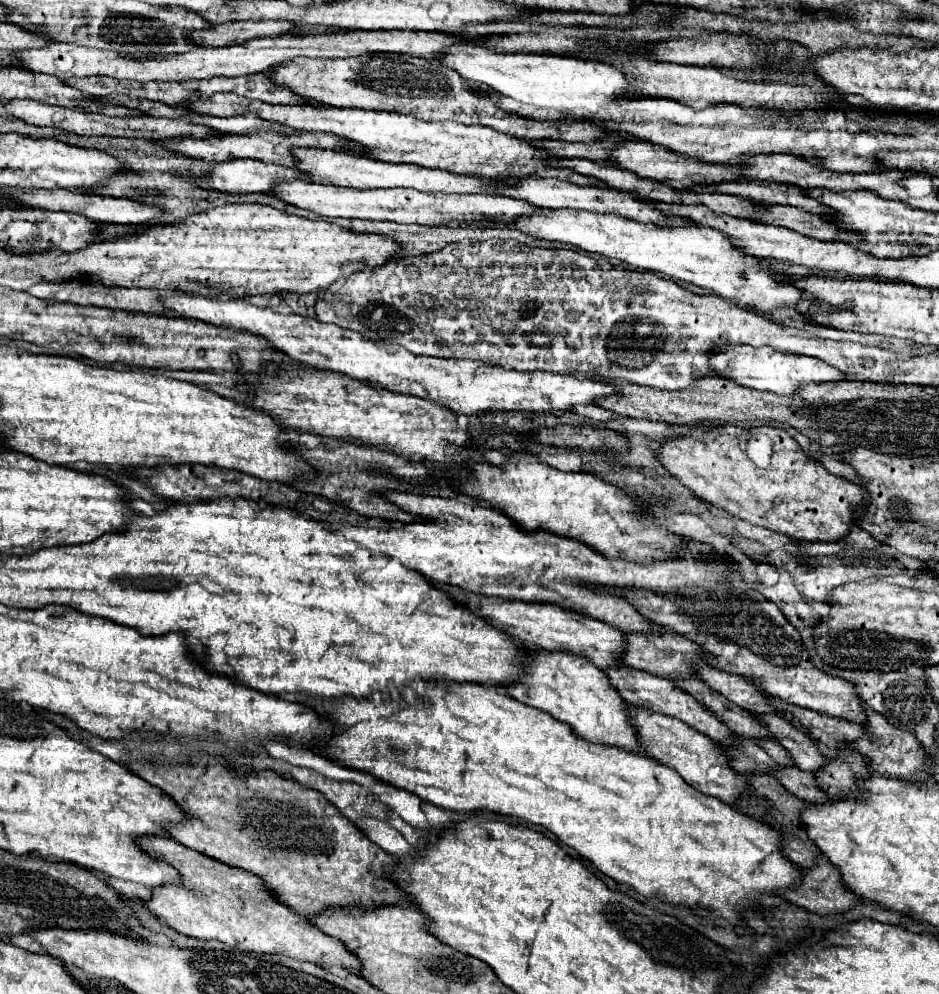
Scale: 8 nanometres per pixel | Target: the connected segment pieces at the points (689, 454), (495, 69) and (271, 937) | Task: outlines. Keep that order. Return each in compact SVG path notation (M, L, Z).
M727 423L697 425L685 435L677 435L659 443L655 455L669 475L679 479L699 499L725 509L733 517L799 541L837 541L845 537L849 527L855 523L853 511L863 505L863 499L867 499L867 491L855 483L845 481L843 477L831 475L819 463L811 461L811 457L787 431L771 425L761 425L749 431Z
M457 43L439 51L439 63L457 71L469 83L481 83L501 95L555 111L587 109L595 113L601 107L637 99L633 91L627 91L629 81L621 71L607 63L583 61L575 57L547 53L499 53L477 45L471 47L467 43Z
M143 835L143 839L137 837L135 843L139 843L137 847L149 857L169 863L181 875L179 885L165 883L153 887L151 899L141 901L147 911L163 919L171 929L197 939L217 939L229 949L243 953L279 953L313 961L321 967L339 965L351 973L359 971L359 961L351 957L337 939L329 939L329 935L323 935L317 927L307 923L305 917L293 913L289 907L273 899L263 887L263 881L259 881L249 871L213 861L207 855L187 849L165 835Z

